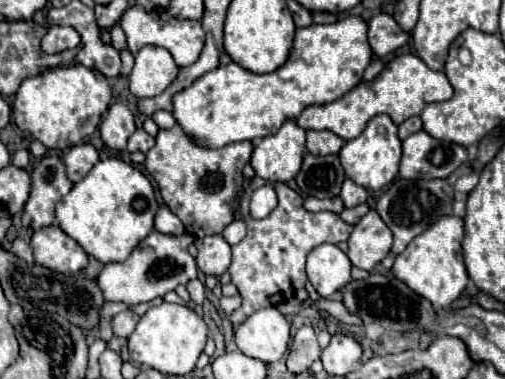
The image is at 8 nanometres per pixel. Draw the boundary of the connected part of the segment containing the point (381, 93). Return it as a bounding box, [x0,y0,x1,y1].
[297,55,453,141]

